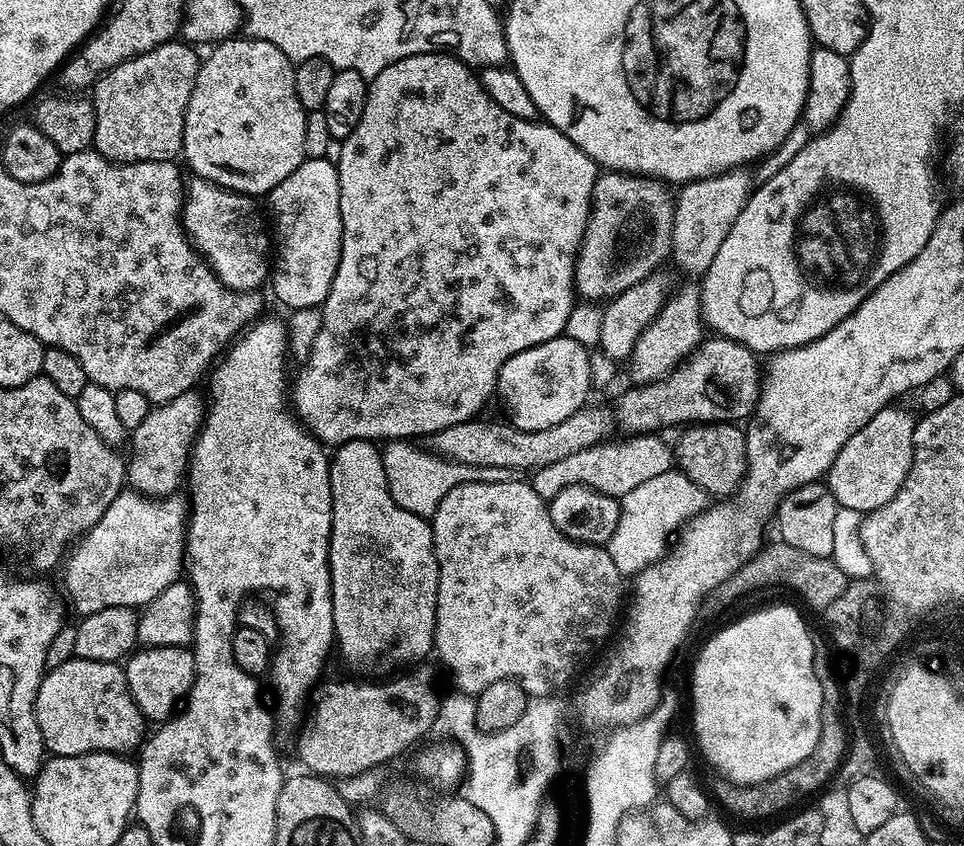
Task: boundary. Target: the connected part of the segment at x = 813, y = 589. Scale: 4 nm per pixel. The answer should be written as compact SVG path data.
M783 542L765 543L760 551L755 552L738 571L730 574L700 604L699 619L712 620L719 612L724 612L731 606L732 600L744 596L747 592L756 592L759 588L772 588L781 584L784 588L793 588L812 608L825 610L830 607L843 590L850 583L834 560L826 556L811 556L802 554L802 550L794 550L794 546Z

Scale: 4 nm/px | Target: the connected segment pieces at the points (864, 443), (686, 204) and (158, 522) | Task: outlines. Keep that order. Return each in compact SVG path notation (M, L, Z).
M889 406L874 414L874 418L870 418L858 434L850 437L834 458L832 467L826 473L826 483L839 507L861 514L873 512L886 506L886 502L890 502L906 482L916 449L914 434L918 420L915 415L912 417L896 407L900 406Z
M732 168L710 178L692 180L683 185L675 197L674 226L672 227L673 261L684 264L685 277L700 278L707 272L710 262L714 262L714 254L726 242L726 234L738 222L738 214L746 206L754 191L751 171L744 168Z
M125 490L106 506L106 514L79 537L62 564L64 592L72 599L74 611L85 617L110 606L140 610L158 598L166 586L181 579L185 571L184 533L190 508L178 497L173 494L153 498Z

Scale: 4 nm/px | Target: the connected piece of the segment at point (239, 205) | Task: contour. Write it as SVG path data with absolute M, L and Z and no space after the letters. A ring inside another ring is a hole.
M192 178L187 181L184 189L184 211L182 223L184 235L192 242L192 247L204 257L205 264L212 269L227 288L236 292L255 292L265 287L270 276L270 228L260 217L260 208L251 196L243 196L240 192L232 192L212 184L208 180Z

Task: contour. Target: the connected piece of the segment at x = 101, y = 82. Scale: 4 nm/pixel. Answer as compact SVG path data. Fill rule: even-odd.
M169 42L146 54L138 54L114 66L96 81L90 92L90 99L96 111L92 142L95 151L101 156L115 160L117 164L135 164L138 160L175 161L181 155L186 106L190 102L190 94L194 90L202 60L199 55L196 57L197 49L193 45L187 42L176 43Z

